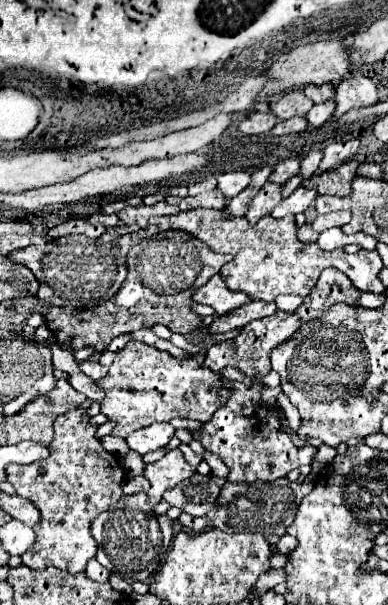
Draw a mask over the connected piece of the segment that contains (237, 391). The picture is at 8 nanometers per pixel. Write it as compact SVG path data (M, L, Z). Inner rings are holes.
M222 380L222 382L232 388L232 396L228 398L228 404L220 408L220 412L216 412L216 416L212 416L208 424L192 432L192 436L206 450L218 454L220 460L230 468L230 474L226 478L228 482L246 482L246 484L252 484L256 480L272 482L312 462L316 448L304 446L298 450L292 444L290 436L284 432L282 422L278 418L280 408L274 410L262 408L262 400L260 400L260 390L264 388L262 384L254 384L252 388L246 388L242 382L230 382L230 380Z

